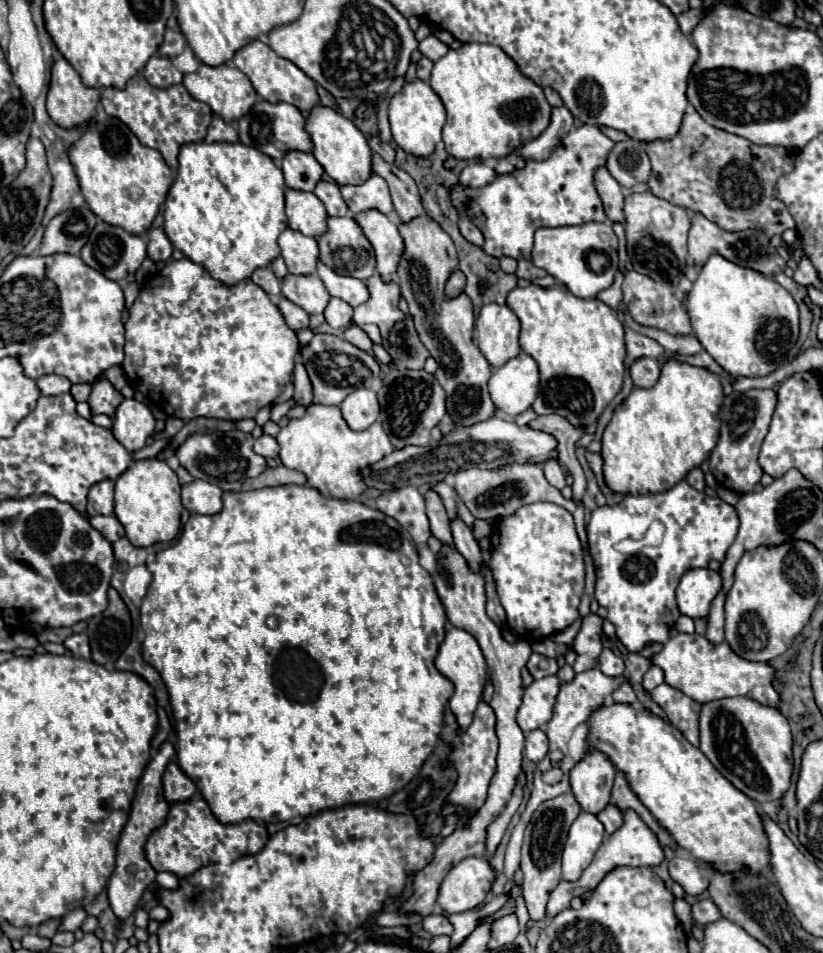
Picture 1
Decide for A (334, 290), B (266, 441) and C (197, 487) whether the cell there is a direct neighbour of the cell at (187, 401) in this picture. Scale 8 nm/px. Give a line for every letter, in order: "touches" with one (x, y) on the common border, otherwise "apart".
A: apart
B: apart
C: apart

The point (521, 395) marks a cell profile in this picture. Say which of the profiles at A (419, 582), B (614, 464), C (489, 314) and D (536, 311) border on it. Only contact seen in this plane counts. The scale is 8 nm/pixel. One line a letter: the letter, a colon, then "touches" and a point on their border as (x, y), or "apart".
A: apart
B: apart
C: touches (507, 360)
D: touches (539, 374)

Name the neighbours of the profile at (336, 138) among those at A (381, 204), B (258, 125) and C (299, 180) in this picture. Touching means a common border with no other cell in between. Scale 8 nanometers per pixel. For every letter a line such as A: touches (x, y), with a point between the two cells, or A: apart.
A: touches (357, 183)
B: touches (308, 134)
C: touches (318, 162)

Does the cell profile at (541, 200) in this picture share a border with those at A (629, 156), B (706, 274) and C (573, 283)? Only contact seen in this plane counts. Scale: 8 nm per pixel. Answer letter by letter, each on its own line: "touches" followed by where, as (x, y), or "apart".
A: touches (607, 153)
B: apart
C: touches (560, 226)

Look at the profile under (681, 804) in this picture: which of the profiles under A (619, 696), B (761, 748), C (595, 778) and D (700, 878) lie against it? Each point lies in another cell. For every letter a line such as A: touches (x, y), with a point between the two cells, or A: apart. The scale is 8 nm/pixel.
A: touches (623, 702)
B: touches (726, 777)
C: touches (605, 757)
D: touches (692, 857)

